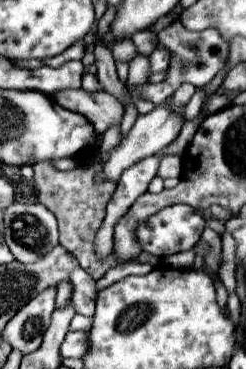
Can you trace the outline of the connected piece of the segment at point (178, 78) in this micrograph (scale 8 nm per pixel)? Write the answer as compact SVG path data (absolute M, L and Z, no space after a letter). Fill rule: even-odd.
M175 21L169 27L165 27L163 31L159 31L159 43L165 45L167 49L171 49L171 63L165 73L165 79L163 79L163 83L157 83L157 85L145 83L145 85L137 87L137 93L141 97L153 101L155 105L161 105L183 83L191 83L195 87L205 87L229 61L229 43L215 29L205 29L201 33L195 33L195 31L185 29L179 21Z

